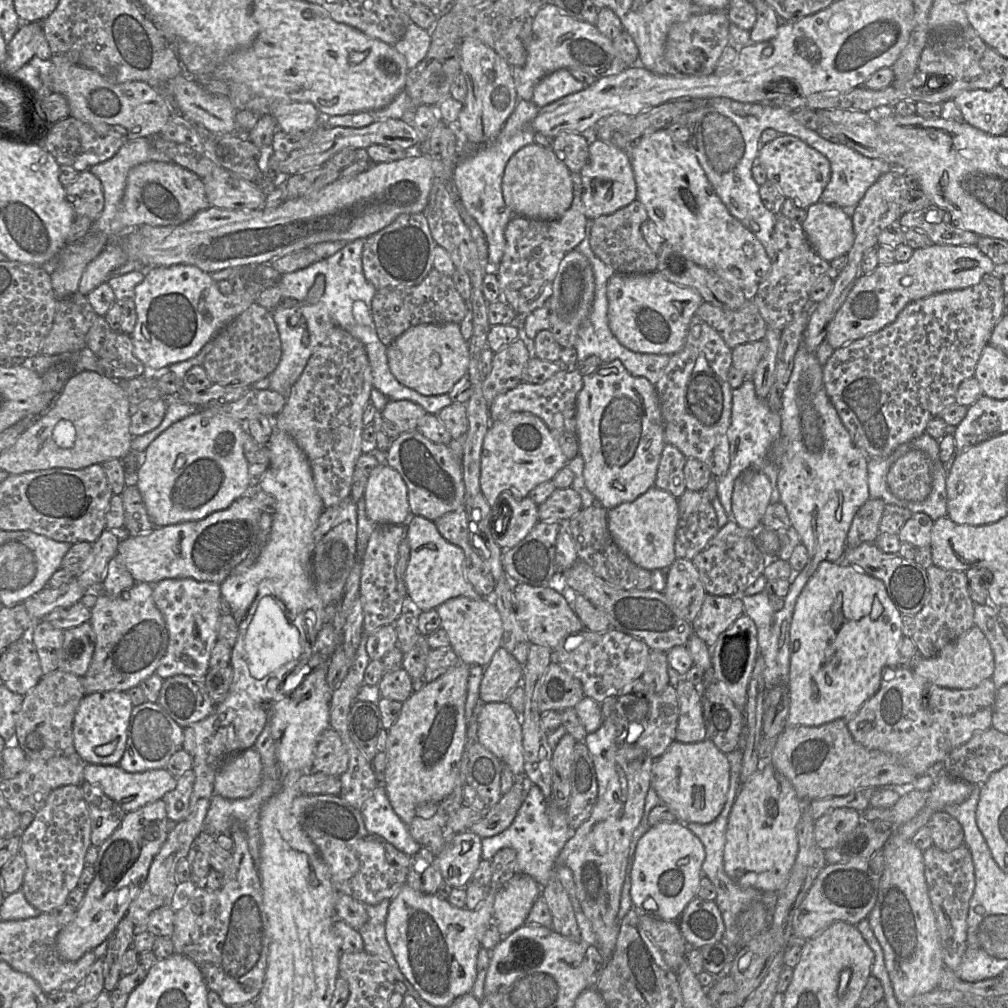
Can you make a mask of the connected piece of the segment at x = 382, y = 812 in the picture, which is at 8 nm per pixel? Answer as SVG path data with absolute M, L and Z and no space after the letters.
M382 783L366 800L361 814L367 831L381 836L397 850L411 856L422 848L409 834L407 826L394 811Z

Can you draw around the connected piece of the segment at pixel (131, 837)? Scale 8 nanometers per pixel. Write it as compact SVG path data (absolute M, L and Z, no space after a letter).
M162 799L148 803L135 811L127 812L119 827L98 847L98 858L92 865L95 876L85 890L75 918L63 926L56 937L57 953L62 960L77 961L114 933L143 887L151 863L167 839L168 820Z

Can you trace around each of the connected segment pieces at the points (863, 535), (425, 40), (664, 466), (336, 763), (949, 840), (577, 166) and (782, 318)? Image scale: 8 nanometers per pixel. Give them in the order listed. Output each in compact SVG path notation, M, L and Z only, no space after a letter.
M869 498L857 511L847 535L847 548L855 548L864 542L876 541L879 524L884 516L886 503L881 499Z
M409 22L404 36L393 47L405 57L407 68L411 70L425 58L430 45L430 31Z
M665 443L658 464L654 486L679 499L686 490L683 468L686 457L674 446Z
M326 729L316 746L312 771L339 777L348 764L349 755L341 737L334 729Z
M945 811L935 812L927 828L931 834L933 846L943 851L952 851L964 844L964 831L961 824Z
M560 132L553 138L552 150L569 171L574 173L580 173L589 158L589 143L577 132Z
M781 213L776 214L772 241L775 249L774 260L771 260L771 267L758 285L752 301L767 328L782 331L805 307L811 288L822 275L826 274L830 264L812 249L801 223Z

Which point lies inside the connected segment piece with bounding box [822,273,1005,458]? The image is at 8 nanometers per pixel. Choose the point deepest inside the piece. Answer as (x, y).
(886, 387)

